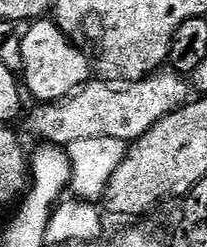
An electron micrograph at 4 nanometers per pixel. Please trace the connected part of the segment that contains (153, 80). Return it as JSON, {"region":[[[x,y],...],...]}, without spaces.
{"region":[[[155,72],[139,82],[90,80],[61,101],[39,105],[34,114],[34,130],[61,148],[90,137],[112,137],[129,144],[137,142],[161,118],[186,105],[191,94],[191,83],[173,72]]]}

